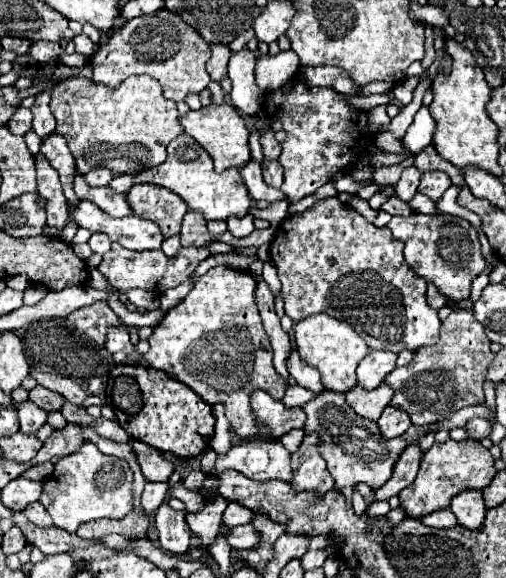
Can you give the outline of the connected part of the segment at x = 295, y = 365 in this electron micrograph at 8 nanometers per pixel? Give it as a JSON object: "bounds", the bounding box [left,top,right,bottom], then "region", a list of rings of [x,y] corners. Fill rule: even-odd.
{"bounds":[287,348,325,394],"region":[[[293,348],[291,356],[289,356],[289,360],[287,360],[287,368],[289,368],[289,374],[297,380],[299,386],[303,386],[303,388],[307,388],[307,390],[311,390],[311,392],[315,392],[315,394],[325,390],[325,386],[321,384],[319,372],[317,372],[313,366],[305,364],[305,362],[299,358],[299,354],[297,354],[295,348]]]}

